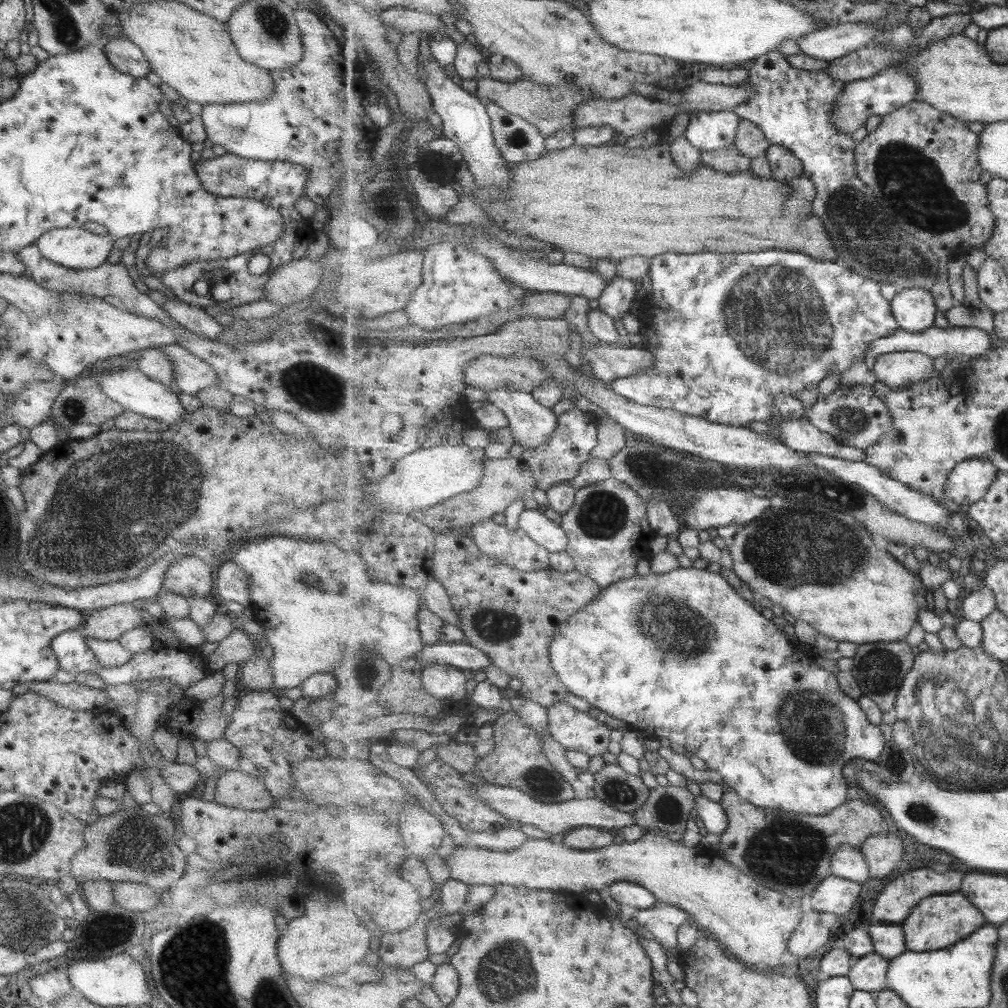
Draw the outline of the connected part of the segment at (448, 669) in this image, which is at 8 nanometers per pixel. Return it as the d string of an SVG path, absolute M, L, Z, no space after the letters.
M434 664L424 667L425 690L436 698L465 700L468 694L467 671L450 664Z

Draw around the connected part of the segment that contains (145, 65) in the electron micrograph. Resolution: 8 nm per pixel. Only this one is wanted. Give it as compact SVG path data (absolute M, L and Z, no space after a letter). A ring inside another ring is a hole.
M126 37L110 40L104 46L104 53L112 66L136 79L144 79L151 72L150 61L146 60L142 49Z

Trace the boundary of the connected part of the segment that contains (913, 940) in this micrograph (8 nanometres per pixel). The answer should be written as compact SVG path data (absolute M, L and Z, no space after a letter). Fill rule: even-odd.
M946 894L946 896L934 896L926 898L922 906L912 914L910 922L906 922L906 936L908 936L909 951L932 952L945 950L948 946L954 946L966 938L970 938L974 932L978 932L982 926L986 926L988 920L984 912L980 912L966 896L962 894Z

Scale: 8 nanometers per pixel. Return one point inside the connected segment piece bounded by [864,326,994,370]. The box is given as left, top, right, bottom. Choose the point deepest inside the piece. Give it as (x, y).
(970, 342)

